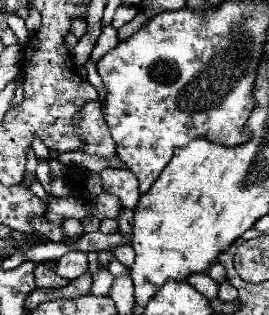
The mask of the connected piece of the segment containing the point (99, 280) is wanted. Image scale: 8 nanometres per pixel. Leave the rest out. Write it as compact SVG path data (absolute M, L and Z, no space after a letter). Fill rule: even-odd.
M95 251L87 252L89 262L89 272L92 275L93 282L91 293L97 296L108 296L114 281L114 276L109 274L108 269L99 265L98 253Z

